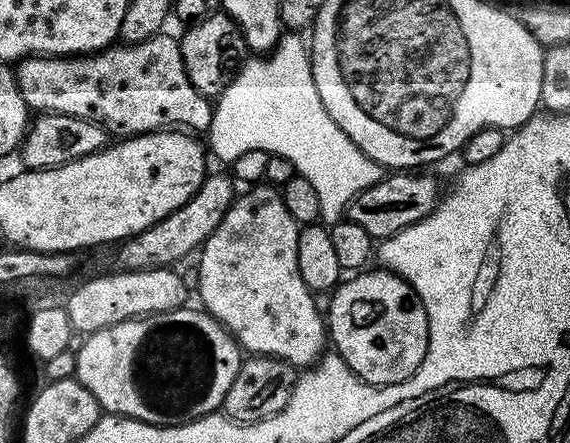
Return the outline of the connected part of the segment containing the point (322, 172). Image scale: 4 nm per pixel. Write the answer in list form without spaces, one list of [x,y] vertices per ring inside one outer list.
[[[285,32],[267,55],[253,56],[253,61],[248,59],[241,64],[230,87],[226,87],[224,94],[215,102],[212,122],[206,131],[206,145],[211,156],[213,153],[218,160],[226,163],[233,163],[251,149],[261,149],[271,156],[290,159],[297,174],[310,179],[314,191],[318,191],[321,218],[325,222],[335,223],[345,216],[348,205],[360,193],[381,181],[382,167],[364,154],[350,139],[350,135],[346,135],[346,131],[334,123],[334,119],[330,119],[314,83],[309,46],[305,38],[303,41],[300,37],[303,36],[299,32]]]

